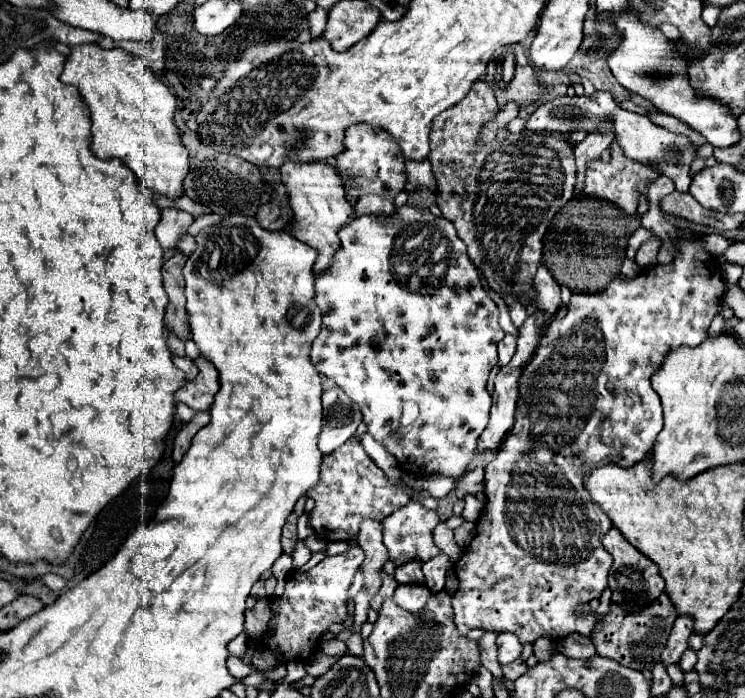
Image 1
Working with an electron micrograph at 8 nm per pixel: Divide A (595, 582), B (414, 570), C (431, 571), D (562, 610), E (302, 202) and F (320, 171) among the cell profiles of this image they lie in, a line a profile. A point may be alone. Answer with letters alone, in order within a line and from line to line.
A D
B
C
E F

